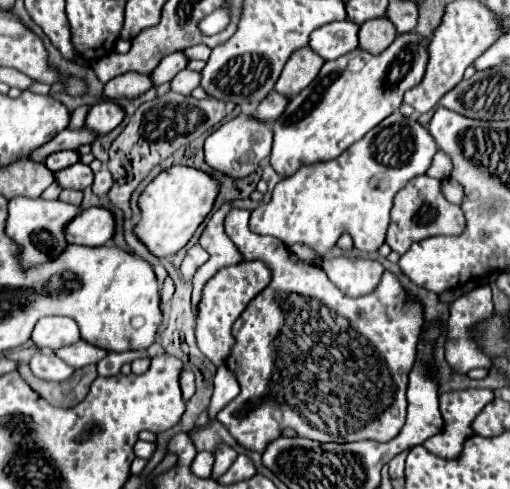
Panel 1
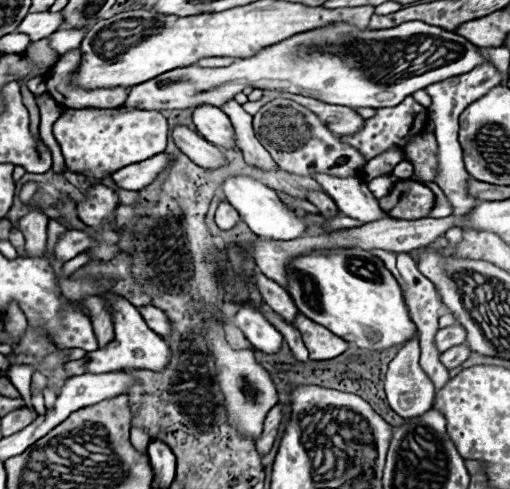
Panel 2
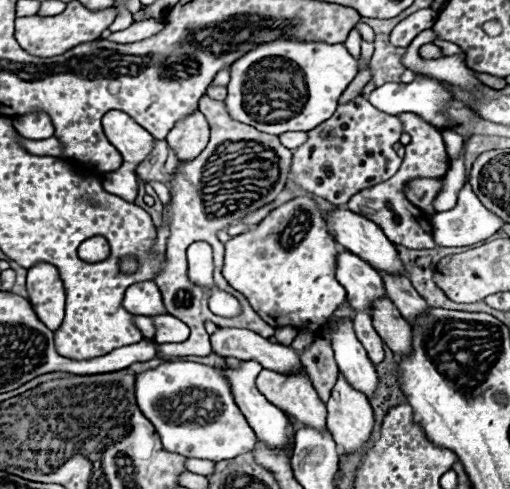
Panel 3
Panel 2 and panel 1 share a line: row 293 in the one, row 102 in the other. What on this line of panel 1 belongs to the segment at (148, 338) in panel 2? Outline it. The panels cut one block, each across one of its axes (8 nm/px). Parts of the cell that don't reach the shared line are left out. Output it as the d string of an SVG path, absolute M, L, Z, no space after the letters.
M100 102L94 104L86 116L84 128L94 132L96 136L104 136L112 132L124 118L124 110L114 102Z

